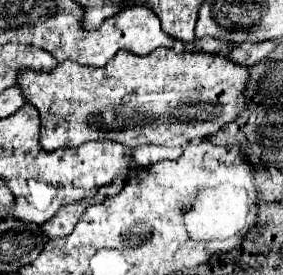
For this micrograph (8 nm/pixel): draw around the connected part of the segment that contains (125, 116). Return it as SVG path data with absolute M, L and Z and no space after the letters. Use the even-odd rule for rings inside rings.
M157 47L145 57L131 55L129 51L117 51L105 67L85 67L75 61L65 61L49 73L23 71L19 75L19 85L25 91L27 103L35 105L41 113L41 145L47 151L79 147L89 141L113 141L127 147L185 147L193 139L215 135L223 125L229 125L239 117L245 107L245 87L249 83L249 75L249 67L243 67L219 53L187 53Z

